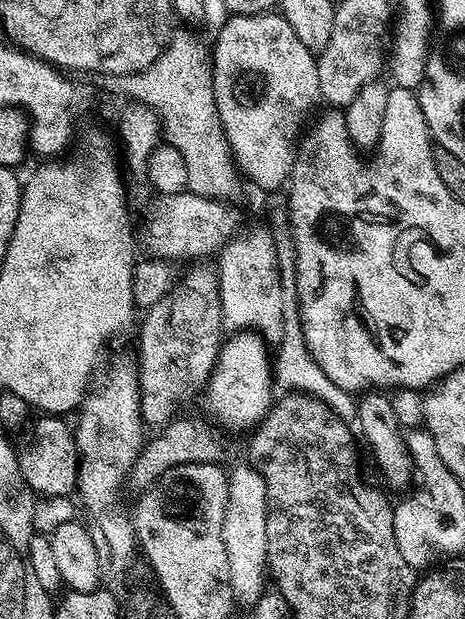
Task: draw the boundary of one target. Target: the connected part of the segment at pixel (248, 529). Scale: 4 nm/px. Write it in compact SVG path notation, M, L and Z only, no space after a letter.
M251 464L238 465L229 472L228 507L224 519L224 535L228 551L230 585L235 596L248 601L261 596L266 576L267 555L267 487L262 474Z

